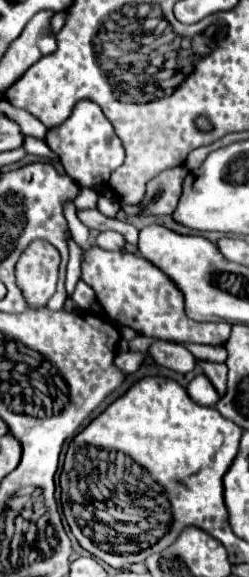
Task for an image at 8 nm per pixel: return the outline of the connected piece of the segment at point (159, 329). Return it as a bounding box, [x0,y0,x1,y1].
[82,246,230,346]

